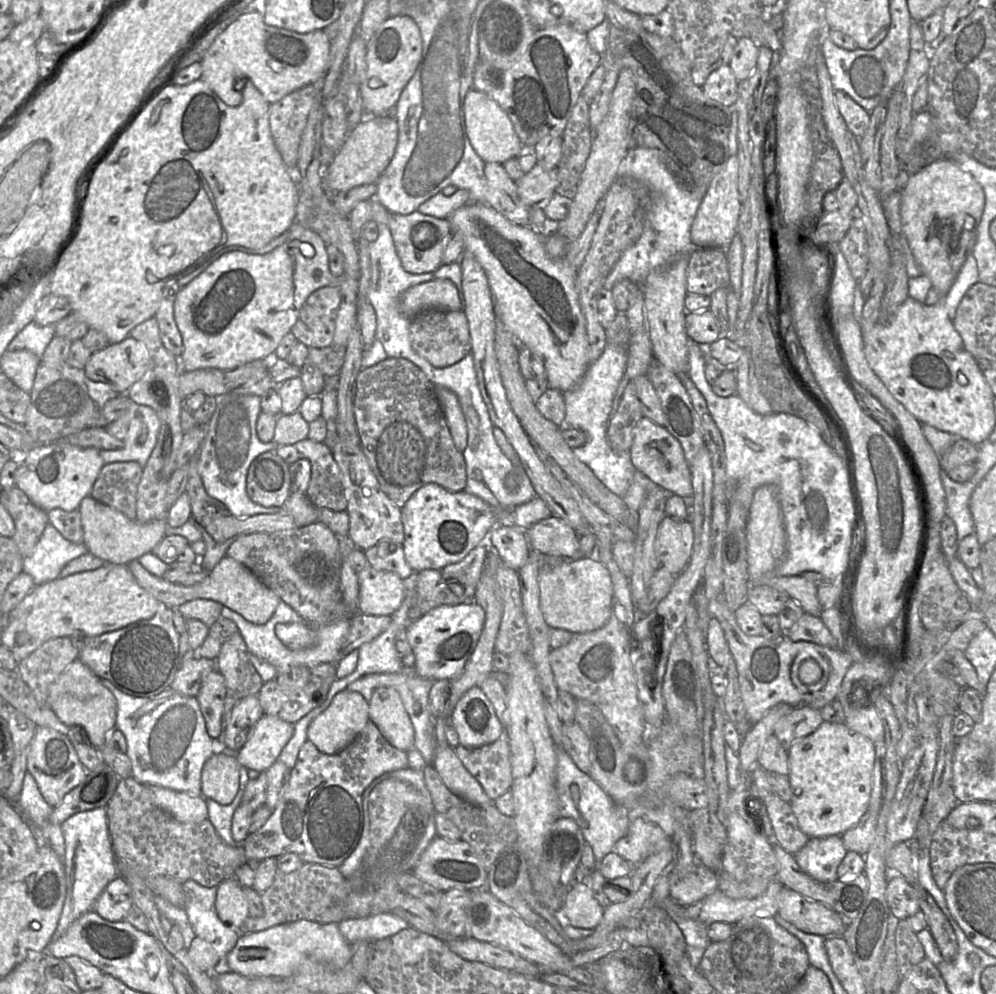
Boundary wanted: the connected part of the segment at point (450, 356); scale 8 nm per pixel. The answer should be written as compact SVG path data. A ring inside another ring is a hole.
M429 309L413 317L409 327L414 351L436 368L449 367L471 353L468 319L463 310Z

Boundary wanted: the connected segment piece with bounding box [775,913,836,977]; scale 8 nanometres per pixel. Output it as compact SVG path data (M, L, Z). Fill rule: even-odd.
M778 913L775 921L788 932L796 936L804 944L808 954L810 965L818 969L822 967L827 976L830 976L829 974L833 973L834 977L836 977L830 965L828 955L824 946L825 937L800 930L792 923L785 920Z

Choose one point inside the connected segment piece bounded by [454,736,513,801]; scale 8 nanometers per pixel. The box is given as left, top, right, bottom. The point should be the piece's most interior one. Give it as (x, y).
(489, 764)

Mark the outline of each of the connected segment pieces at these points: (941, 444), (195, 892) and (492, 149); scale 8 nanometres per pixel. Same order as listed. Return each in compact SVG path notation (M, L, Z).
M921 424L921 429L937 455L941 469L946 473L962 464L975 464L978 457L978 447L975 444L928 424Z
M188 880L183 883L183 891L186 898L184 908L195 936L210 943L220 956L211 973L219 975L231 972L226 956L242 934L219 919L215 909L217 886L208 888Z
M475 88L470 89L464 99L464 118L469 141L484 162L503 164L522 154L522 144L517 137L506 112L488 95Z

